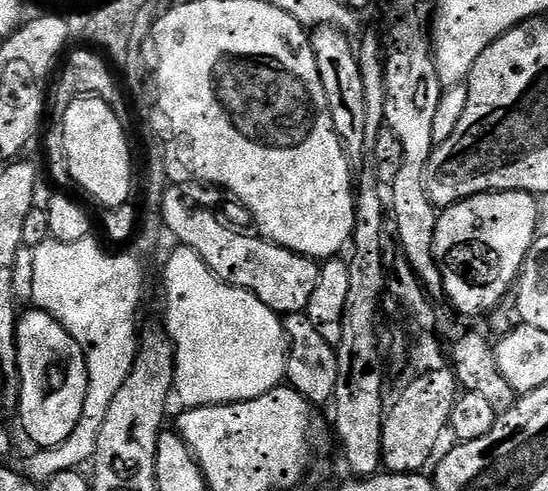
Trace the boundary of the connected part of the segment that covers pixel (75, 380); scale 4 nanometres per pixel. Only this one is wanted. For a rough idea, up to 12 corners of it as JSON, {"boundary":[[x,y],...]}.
{"boundary":[[49,312],[16,321],[20,424],[37,449],[78,426],[88,367]]}

